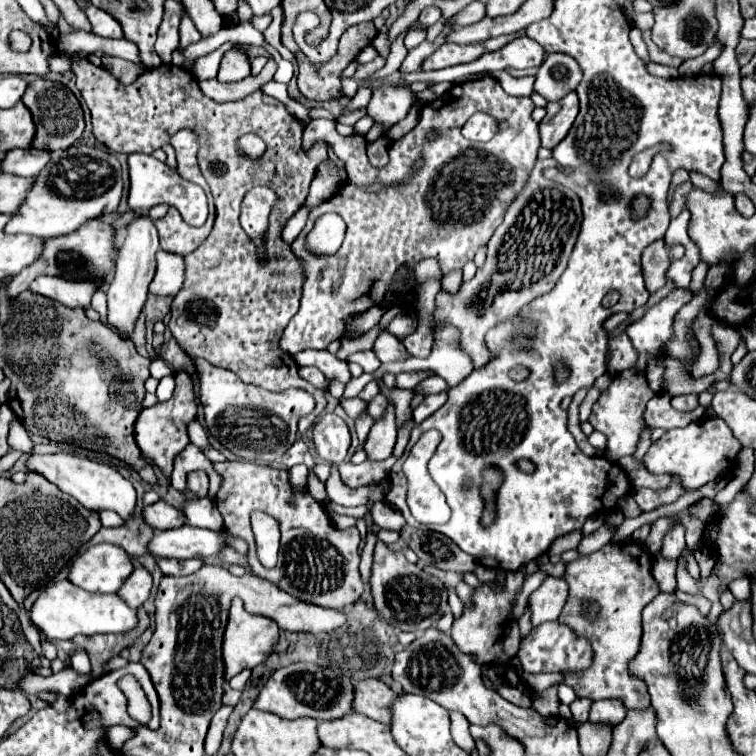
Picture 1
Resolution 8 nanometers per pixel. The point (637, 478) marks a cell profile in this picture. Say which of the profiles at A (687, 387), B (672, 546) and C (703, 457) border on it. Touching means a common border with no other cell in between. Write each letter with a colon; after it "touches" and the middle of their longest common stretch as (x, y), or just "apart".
A: apart
B: apart
C: touches (657, 474)

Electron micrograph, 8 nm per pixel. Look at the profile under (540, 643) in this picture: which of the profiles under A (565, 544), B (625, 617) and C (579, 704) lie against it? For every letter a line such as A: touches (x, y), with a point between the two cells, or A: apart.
A: apart
B: touches (580, 636)
C: apart

